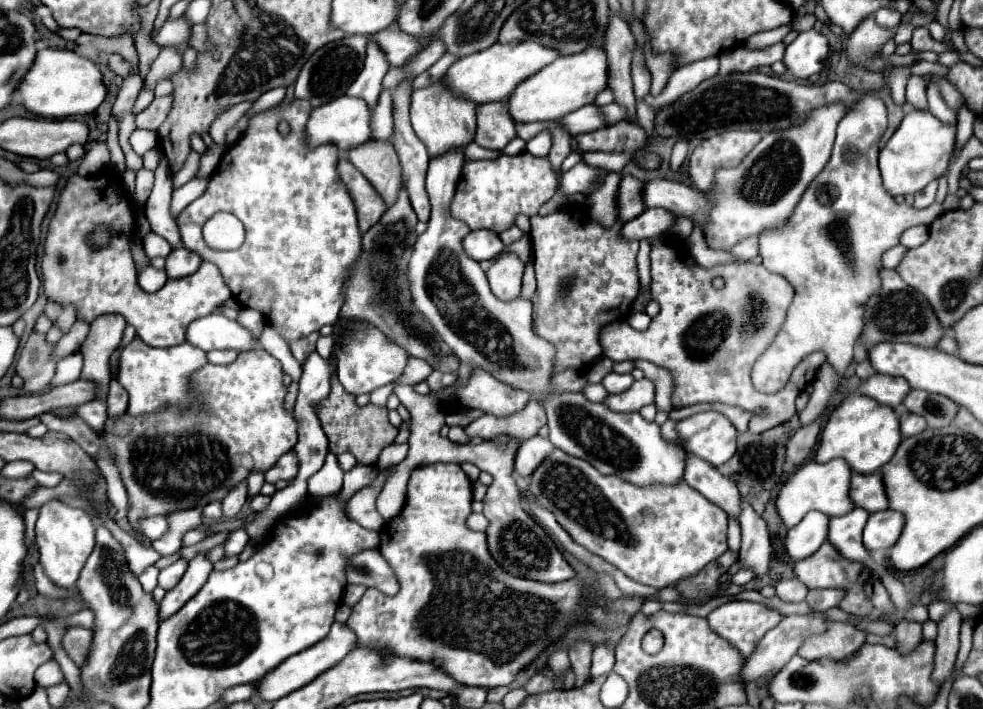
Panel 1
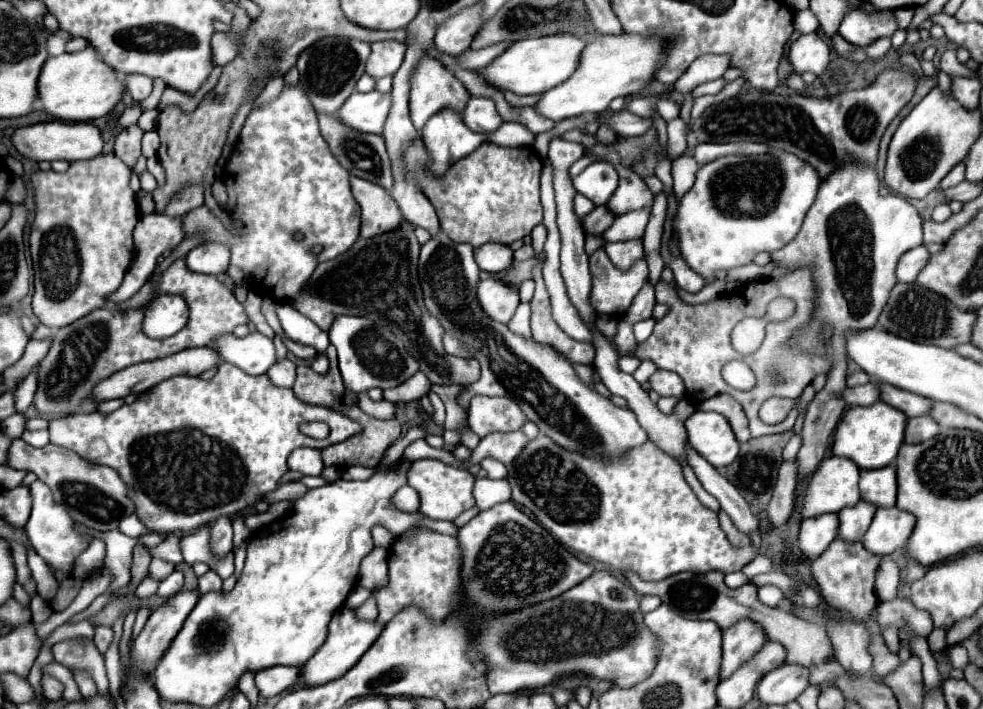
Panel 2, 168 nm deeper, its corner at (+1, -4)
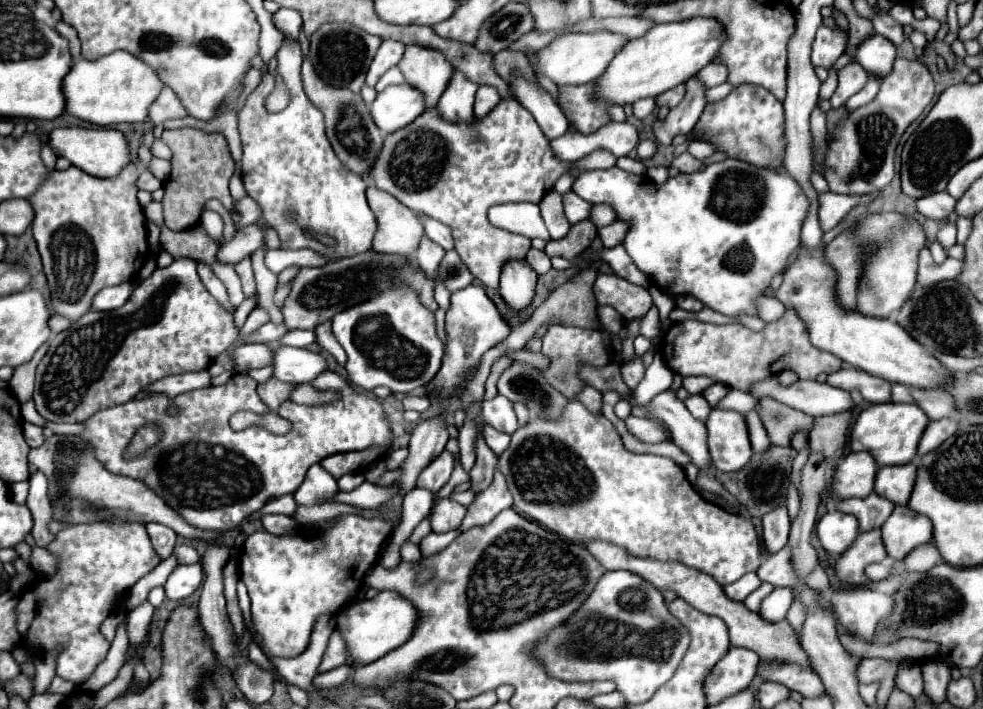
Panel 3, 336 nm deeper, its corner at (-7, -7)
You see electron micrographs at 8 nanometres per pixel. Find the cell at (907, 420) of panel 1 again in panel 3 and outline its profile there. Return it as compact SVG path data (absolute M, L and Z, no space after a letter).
M941 418L941 420L931 420L921 436L921 442L919 442L919 456L935 450L939 444L943 444L949 436L953 436L957 430L957 422L953 418Z

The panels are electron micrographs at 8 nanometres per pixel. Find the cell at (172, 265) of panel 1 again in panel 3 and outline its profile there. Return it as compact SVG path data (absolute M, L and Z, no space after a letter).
M255 224L245 226L235 232L231 242L225 242L219 246L217 260L219 260L219 264L235 266L235 264L239 264L239 260L251 256L261 244L263 244L263 232Z

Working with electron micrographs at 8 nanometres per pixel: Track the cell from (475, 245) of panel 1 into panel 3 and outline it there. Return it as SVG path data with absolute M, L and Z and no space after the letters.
M511 260L511 264L503 266L499 292L513 310L523 310L533 300L535 284L537 274L527 260Z

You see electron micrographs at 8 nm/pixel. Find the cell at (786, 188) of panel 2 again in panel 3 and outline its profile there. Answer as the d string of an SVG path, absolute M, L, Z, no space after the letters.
M737 158L713 162L701 172L677 174L663 186L657 186L649 176L635 176L617 166L587 170L577 176L573 192L591 204L609 204L619 220L631 222L623 246L639 270L647 272L667 294L693 294L705 306L727 316L741 312L757 314L755 298L763 294L771 278L785 268L789 254L799 246L809 208L803 188L799 188L799 182L791 180L787 172L759 168Z

